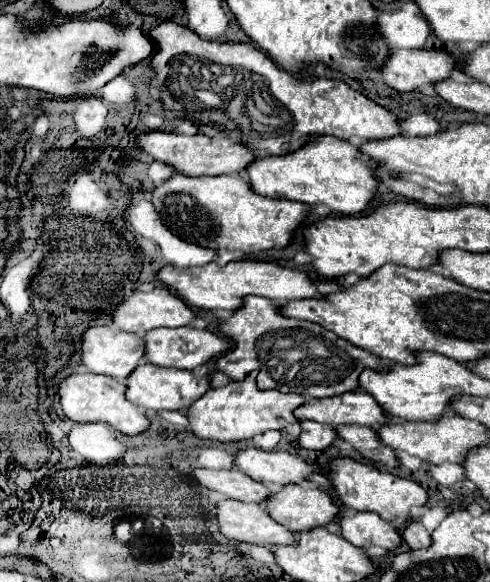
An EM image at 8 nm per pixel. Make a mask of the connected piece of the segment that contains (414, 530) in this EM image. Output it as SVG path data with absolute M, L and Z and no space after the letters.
M412 521L412 523L404 529L402 537L404 537L404 541L410 545L410 549L420 549L420 547L424 549L424 547L432 545L432 537L428 535L428 531L424 529L424 525L422 525L420 521Z

